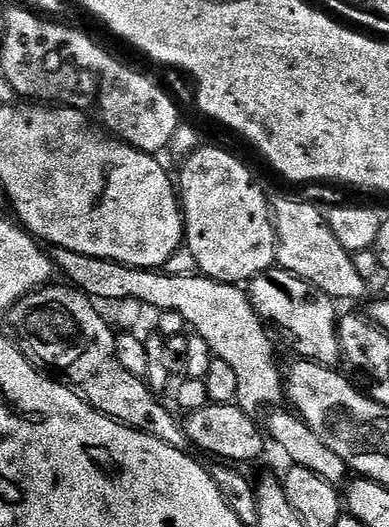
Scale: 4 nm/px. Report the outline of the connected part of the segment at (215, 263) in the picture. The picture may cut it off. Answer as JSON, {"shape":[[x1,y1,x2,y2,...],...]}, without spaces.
{"shape":[[205,146,193,151,188,158,180,163,181,182,179,178,179,206,185,209,185,242,189,245,189,254,193,257,193,262,198,271,206,278,214,278,217,282,232,282,234,284,245,284,257,274,263,274,267,270,274,269,277,260,277,229,273,226,273,216,271,213,270,199,265,199,263,191,257,187,257,182,253,179,253,174,236,158,233,154,228,154,225,150,220,150,217,146]]}

